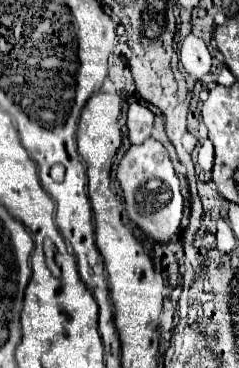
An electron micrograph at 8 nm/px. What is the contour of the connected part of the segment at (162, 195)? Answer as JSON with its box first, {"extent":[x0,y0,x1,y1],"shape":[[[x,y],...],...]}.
{"extent":[116,137,184,241],"shape":[[[150,137],[140,145],[130,145],[126,155],[118,163],[116,179],[124,191],[128,217],[146,235],[150,235],[158,241],[170,241],[170,237],[180,231],[182,205],[184,205],[182,193],[180,193],[180,181],[174,173],[172,161],[160,141]]]}

